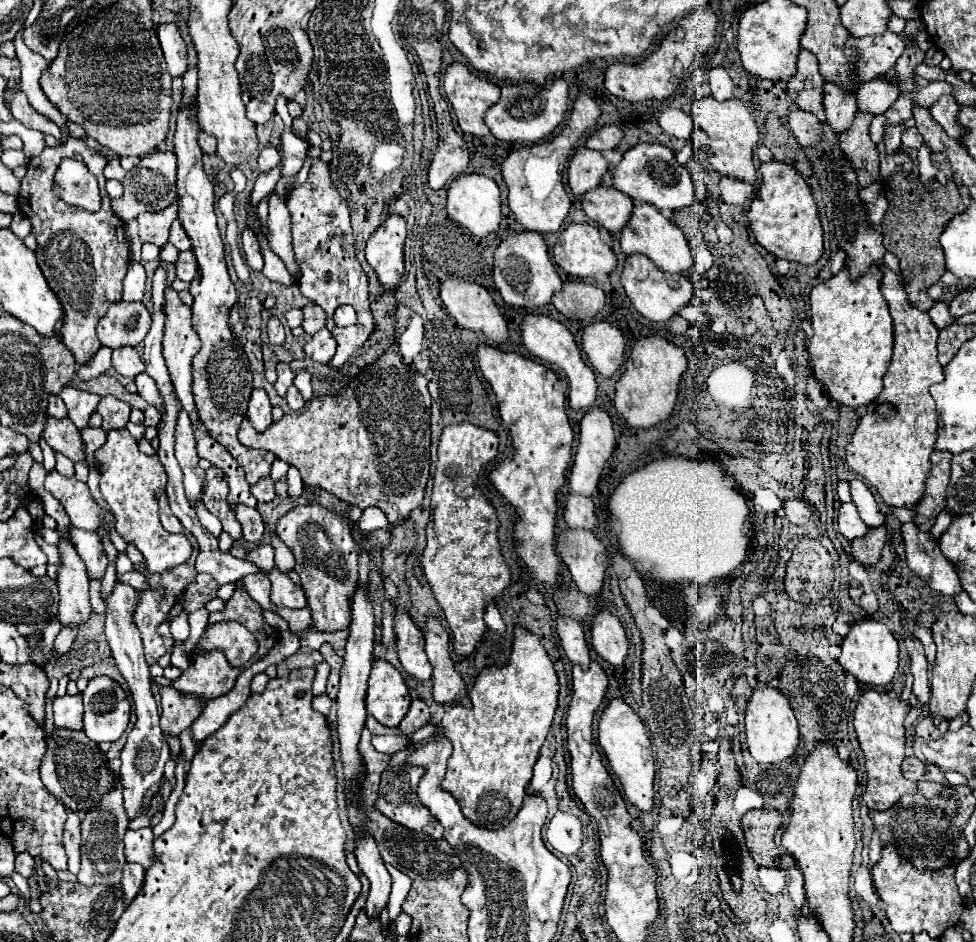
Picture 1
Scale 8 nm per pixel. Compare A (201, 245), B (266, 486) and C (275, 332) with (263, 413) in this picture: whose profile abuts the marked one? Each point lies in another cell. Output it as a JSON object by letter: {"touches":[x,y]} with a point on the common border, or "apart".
{"A":{"touches":[247,402]},"B":"apart","C":"apart"}

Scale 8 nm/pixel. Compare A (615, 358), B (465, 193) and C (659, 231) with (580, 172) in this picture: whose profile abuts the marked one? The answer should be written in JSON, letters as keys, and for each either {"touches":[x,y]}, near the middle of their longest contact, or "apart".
{"A":"apart","B":"apart","C":"apart"}

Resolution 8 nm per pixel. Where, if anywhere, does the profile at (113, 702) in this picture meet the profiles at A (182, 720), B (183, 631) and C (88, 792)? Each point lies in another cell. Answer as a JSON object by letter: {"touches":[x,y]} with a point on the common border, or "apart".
{"A":"apart","B":"apart","C":{"touches":[89,737]}}

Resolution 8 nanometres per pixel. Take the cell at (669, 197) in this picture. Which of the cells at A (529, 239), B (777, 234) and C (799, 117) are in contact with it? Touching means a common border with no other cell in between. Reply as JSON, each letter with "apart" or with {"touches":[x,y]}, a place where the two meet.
{"A":"apart","B":"apart","C":"apart"}

